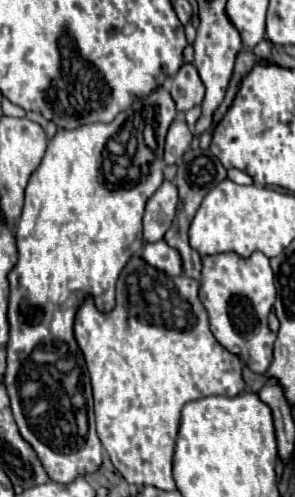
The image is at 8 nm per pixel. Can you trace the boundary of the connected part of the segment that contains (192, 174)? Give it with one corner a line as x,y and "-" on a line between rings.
189,148
183,154
181,162
177,162
177,166
179,166
179,170
177,170
177,176
175,176
175,184
179,186
179,206
177,206
177,216
173,220
173,226
165,234
165,242
181,252
183,266
185,266
185,276
201,280
201,268
203,268
201,256
189,246
189,242
187,242
187,230
189,230
189,222
193,220
193,214
201,206
201,200
205,198
205,194
213,186
217,186
221,180
227,178
227,170
223,168
223,164
209,150
199,150
199,148

